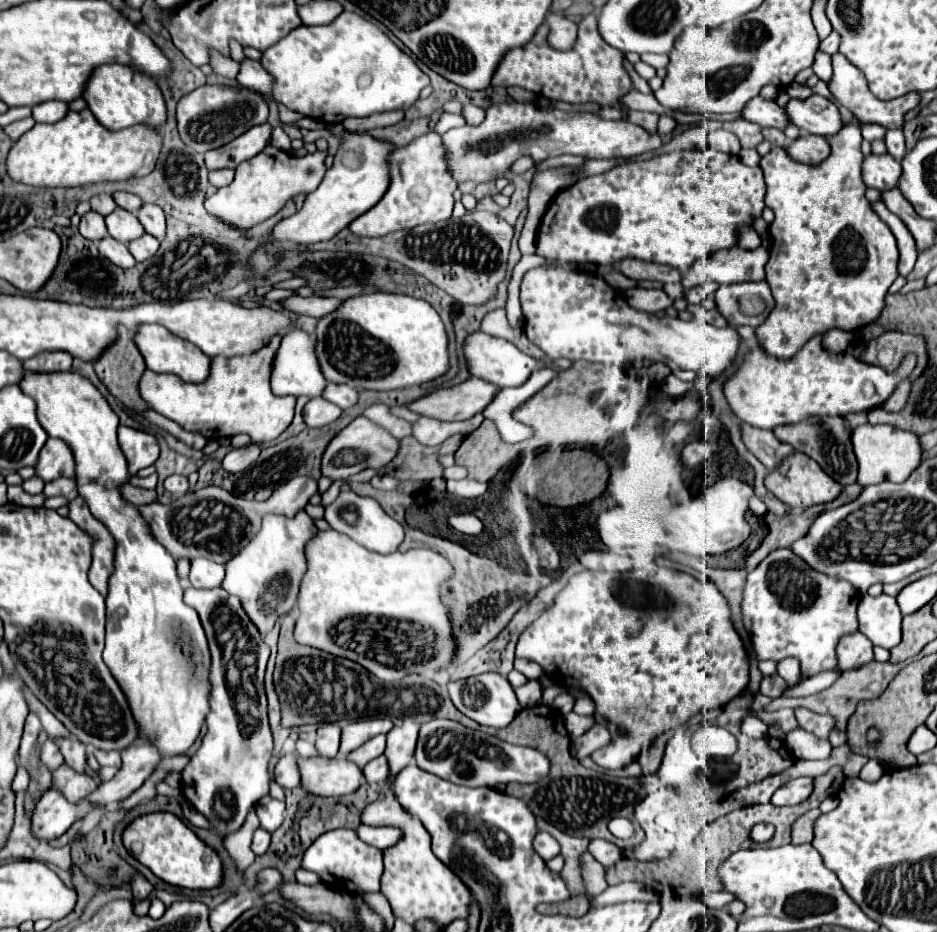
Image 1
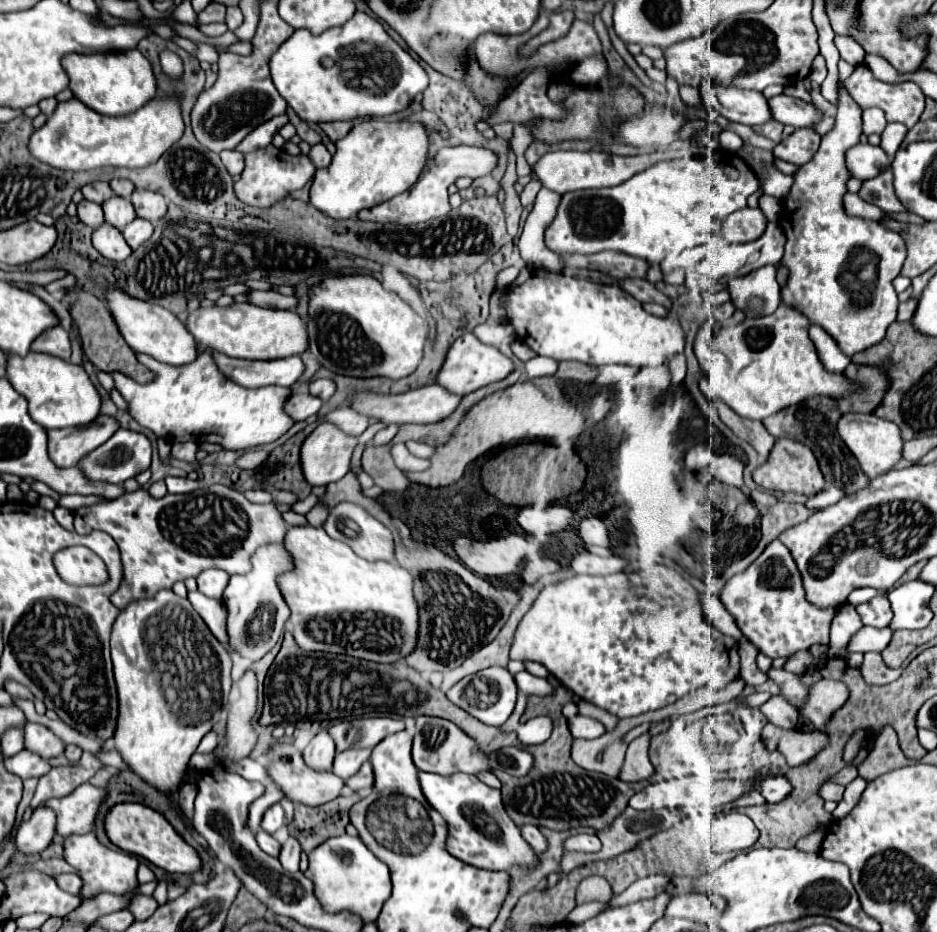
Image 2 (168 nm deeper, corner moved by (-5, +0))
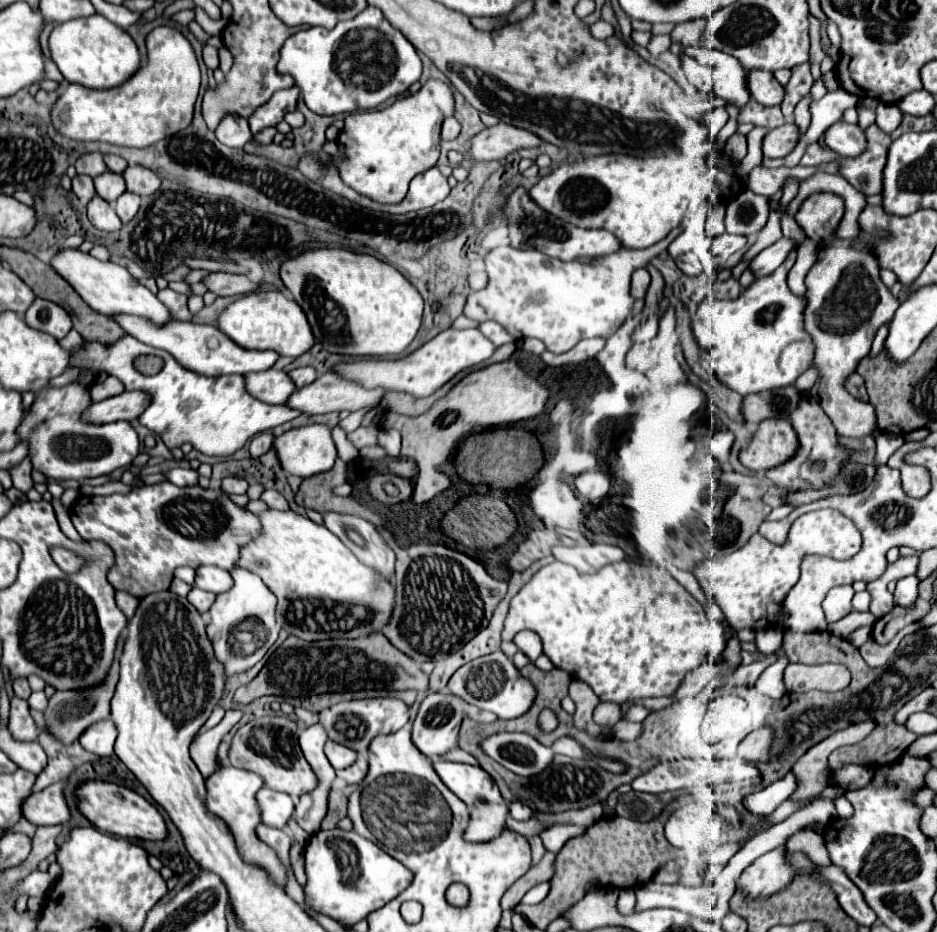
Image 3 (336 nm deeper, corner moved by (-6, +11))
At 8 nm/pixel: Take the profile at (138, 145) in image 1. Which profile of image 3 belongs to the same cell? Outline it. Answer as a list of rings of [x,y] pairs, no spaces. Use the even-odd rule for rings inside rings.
[[[161,26],[147,36],[147,66],[139,68],[123,88],[91,92],[79,84],[69,84],[51,110],[51,124],[71,140],[147,148],[191,124],[199,82],[199,64],[189,40],[179,30]]]

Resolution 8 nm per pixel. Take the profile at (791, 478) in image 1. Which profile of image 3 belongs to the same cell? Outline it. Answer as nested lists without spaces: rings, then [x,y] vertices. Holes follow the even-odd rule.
[[[763,420],[749,448],[741,450],[741,464],[753,472],[767,472],[789,462],[799,452],[799,438],[789,420]]]

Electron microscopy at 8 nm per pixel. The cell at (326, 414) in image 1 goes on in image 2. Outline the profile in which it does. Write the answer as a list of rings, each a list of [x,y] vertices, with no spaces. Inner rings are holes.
[[[294,393],[290,399],[286,399],[286,413],[294,421],[304,421],[306,417],[314,415],[320,411],[322,401],[310,393]]]

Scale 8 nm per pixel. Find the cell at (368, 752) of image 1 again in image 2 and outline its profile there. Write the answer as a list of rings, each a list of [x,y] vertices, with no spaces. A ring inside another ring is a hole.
[[[350,749],[350,751],[342,751],[342,753],[336,753],[334,757],[334,775],[338,775],[340,779],[348,779],[352,777],[358,767],[370,759],[370,751],[368,749]]]

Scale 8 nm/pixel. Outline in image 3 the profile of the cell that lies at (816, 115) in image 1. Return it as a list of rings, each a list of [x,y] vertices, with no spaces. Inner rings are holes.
[[[747,72],[747,88],[751,88],[753,100],[763,106],[781,106],[785,96],[785,88],[771,72]]]

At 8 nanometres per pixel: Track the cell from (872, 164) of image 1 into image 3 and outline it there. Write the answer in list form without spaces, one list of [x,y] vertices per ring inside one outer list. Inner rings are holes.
[[[835,122],[829,130],[825,130],[825,142],[843,158],[857,158],[867,150],[865,130],[847,122]]]

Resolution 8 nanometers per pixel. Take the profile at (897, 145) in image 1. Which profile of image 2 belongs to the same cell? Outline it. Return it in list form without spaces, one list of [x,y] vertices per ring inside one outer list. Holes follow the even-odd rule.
[[[888,123],[886,125],[886,129],[882,131],[882,141],[880,141],[880,147],[886,151],[886,155],[888,157],[892,157],[896,151],[898,151],[898,147],[902,145],[902,141],[904,141],[904,137],[906,137],[906,125],[900,125],[900,123]]]

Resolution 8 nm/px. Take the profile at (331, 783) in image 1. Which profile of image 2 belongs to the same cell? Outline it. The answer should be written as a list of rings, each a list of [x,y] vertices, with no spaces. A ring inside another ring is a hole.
[[[274,743],[268,751],[268,765],[266,771],[270,779],[284,791],[284,797],[292,803],[304,803],[304,805],[324,805],[344,791],[344,781],[336,777],[332,771],[312,771],[304,765],[302,753],[292,743]]]

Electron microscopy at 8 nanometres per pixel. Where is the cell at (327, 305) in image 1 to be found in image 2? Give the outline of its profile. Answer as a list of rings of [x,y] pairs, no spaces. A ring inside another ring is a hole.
[[[248,291],[248,303],[254,303],[266,309],[294,309],[296,307],[294,297],[286,297],[276,291]]]

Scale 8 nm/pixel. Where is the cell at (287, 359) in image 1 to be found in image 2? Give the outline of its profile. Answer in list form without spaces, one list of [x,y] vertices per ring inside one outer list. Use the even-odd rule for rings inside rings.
[[[218,351],[210,353],[214,355],[214,363],[218,363],[222,375],[234,379],[234,383],[242,383],[242,387],[264,387],[264,385],[290,387],[300,379],[304,371],[304,363],[300,357],[286,357],[274,361],[248,361],[248,359],[234,359]]]

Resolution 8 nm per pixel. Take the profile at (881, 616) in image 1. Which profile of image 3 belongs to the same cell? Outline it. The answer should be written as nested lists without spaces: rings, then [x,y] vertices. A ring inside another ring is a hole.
[[[867,590],[863,592],[857,592],[853,596],[853,608],[859,610],[859,612],[869,612],[869,604],[871,604],[871,594]]]

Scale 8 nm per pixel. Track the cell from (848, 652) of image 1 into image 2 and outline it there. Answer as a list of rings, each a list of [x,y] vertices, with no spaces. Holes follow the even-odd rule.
[[[844,601],[836,607],[834,619],[830,623],[830,649],[828,657],[846,657],[846,645],[850,637],[862,627],[862,621],[858,619],[858,613],[852,603]]]

